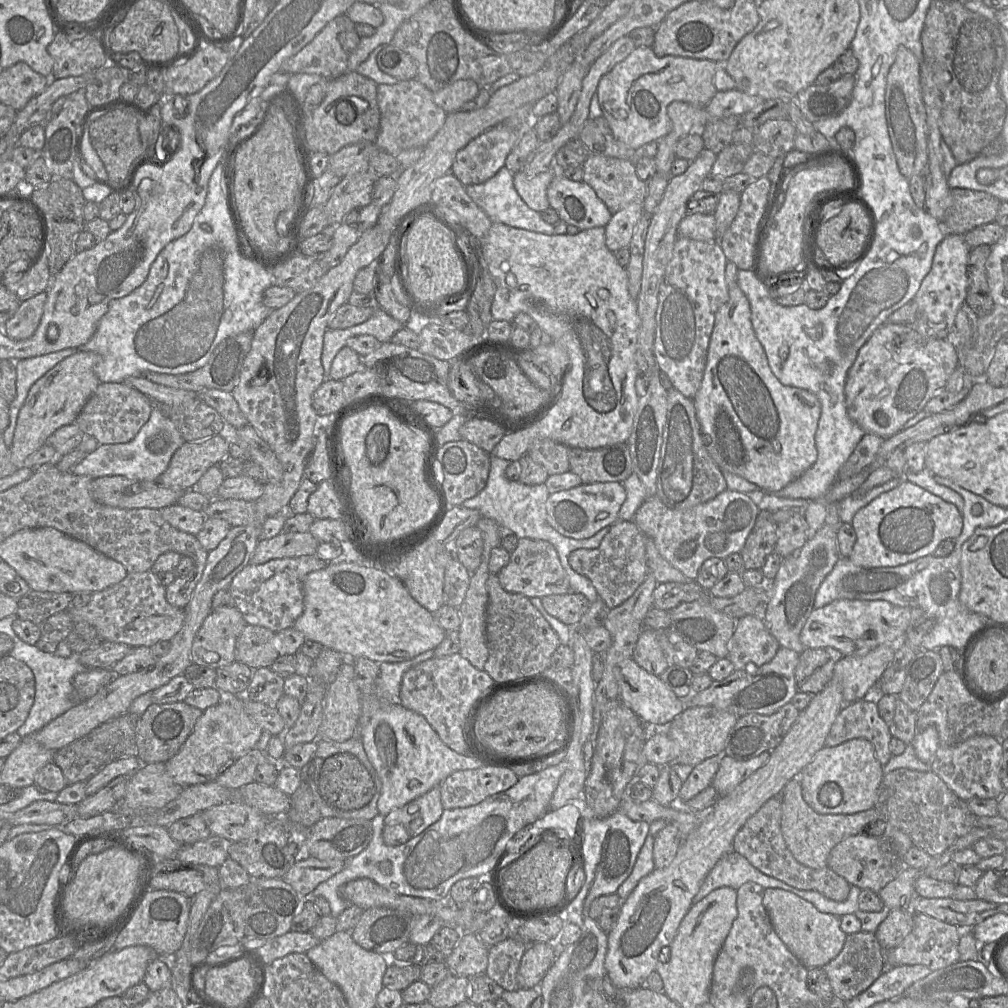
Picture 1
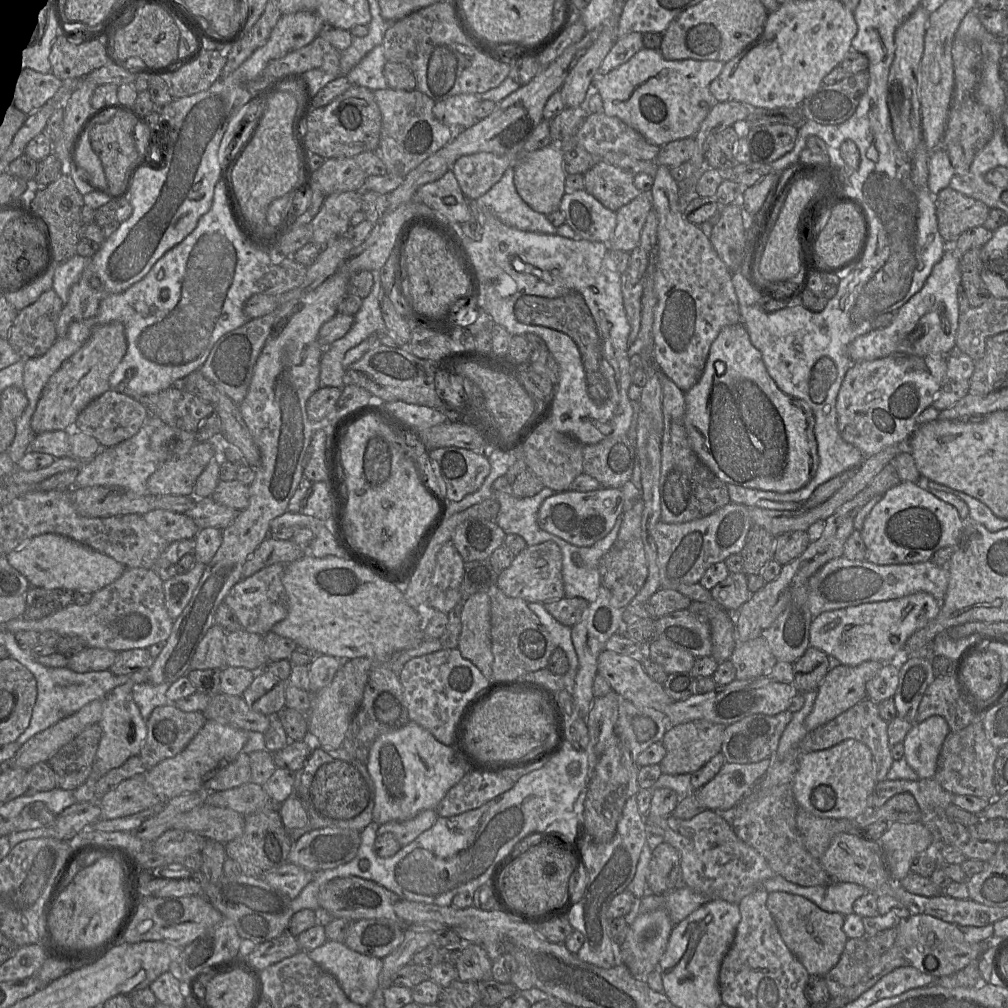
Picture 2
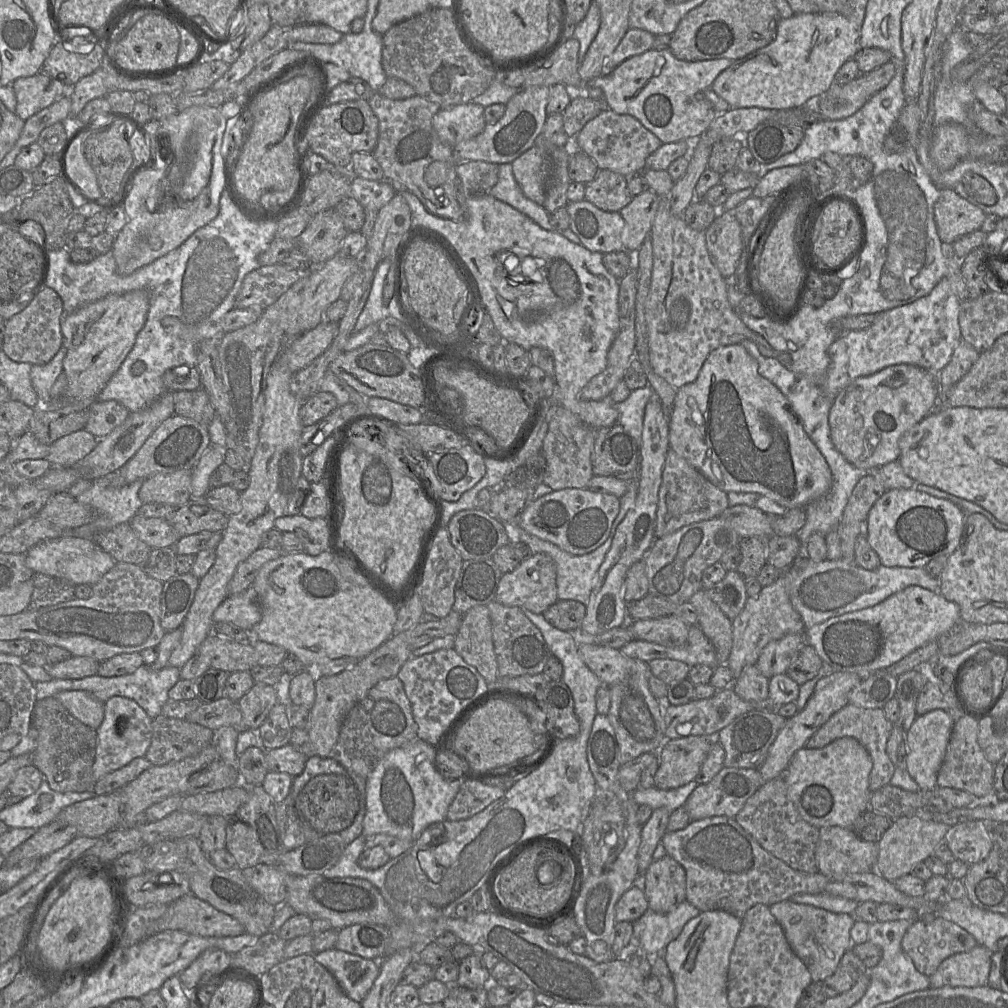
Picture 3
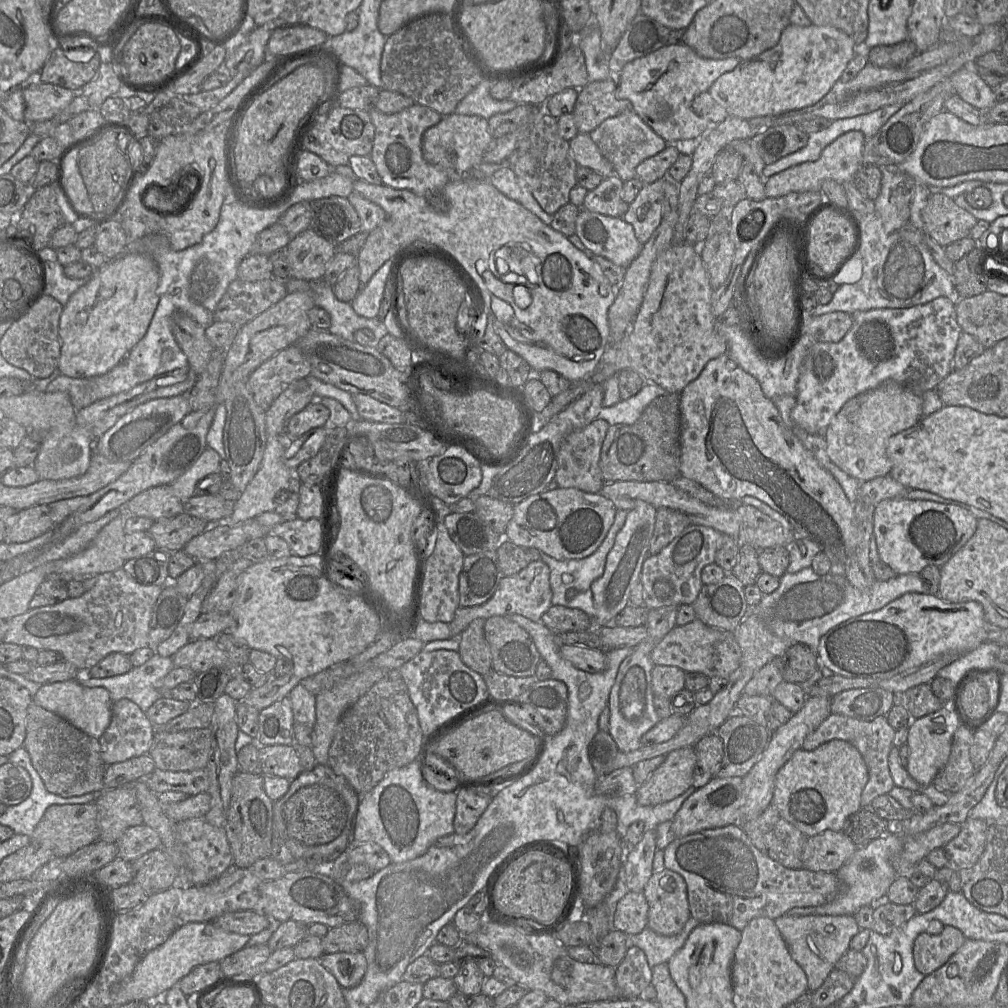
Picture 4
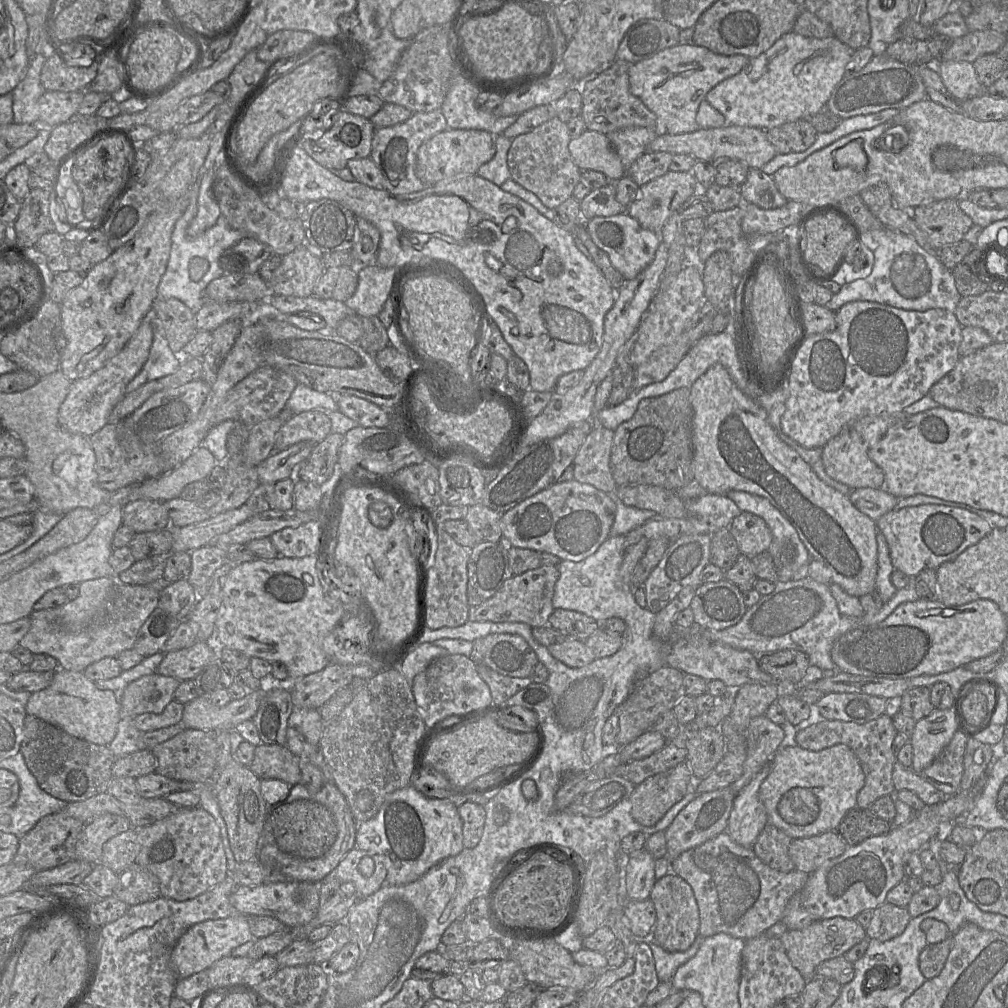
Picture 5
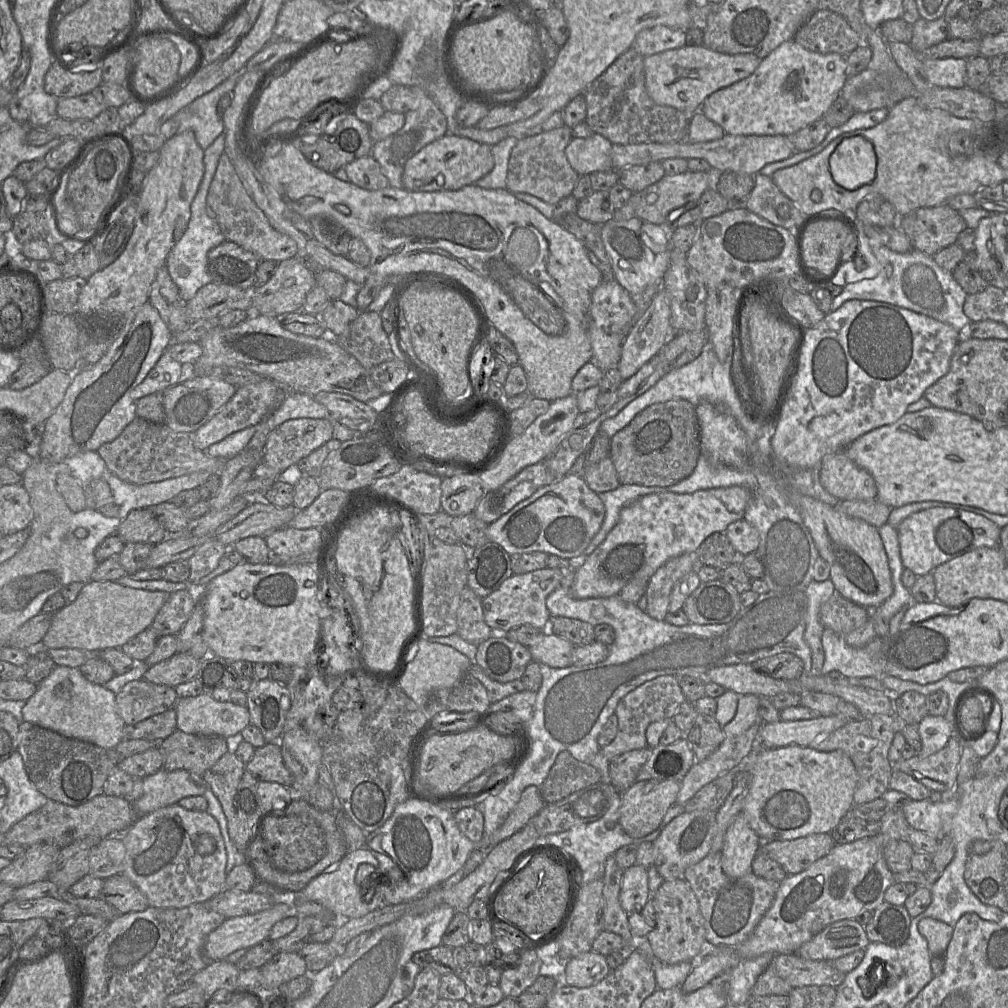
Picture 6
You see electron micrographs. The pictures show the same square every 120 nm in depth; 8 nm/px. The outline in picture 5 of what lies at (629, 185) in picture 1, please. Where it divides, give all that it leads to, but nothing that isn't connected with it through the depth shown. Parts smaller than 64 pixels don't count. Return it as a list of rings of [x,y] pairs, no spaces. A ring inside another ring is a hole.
[[[613,182],[592,190],[580,201],[582,219],[589,221],[594,217],[609,217],[627,212],[627,208],[616,200],[616,188]]]

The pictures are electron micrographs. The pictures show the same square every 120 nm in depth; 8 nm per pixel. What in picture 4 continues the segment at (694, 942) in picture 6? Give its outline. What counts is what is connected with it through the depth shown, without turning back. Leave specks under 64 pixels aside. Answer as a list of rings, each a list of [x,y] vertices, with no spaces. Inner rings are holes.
[[[665,868],[652,874],[643,894],[649,905],[648,927],[665,936],[680,933],[691,917],[685,879]]]

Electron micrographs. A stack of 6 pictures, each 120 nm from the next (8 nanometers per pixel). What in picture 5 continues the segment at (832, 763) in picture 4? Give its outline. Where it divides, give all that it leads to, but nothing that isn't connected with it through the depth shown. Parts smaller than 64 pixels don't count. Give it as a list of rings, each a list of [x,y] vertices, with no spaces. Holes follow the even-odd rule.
[[[788,740],[772,756],[770,764],[770,772],[760,785],[759,798],[767,813],[767,823],[792,839],[837,831],[844,816],[857,808],[857,795],[865,784],[865,774],[849,746],[836,744],[811,751]]]

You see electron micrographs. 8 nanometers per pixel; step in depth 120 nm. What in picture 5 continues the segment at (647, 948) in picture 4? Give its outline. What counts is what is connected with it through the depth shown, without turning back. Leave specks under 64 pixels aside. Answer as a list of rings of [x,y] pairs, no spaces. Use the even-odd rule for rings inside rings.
[[[697,935],[689,949],[680,952],[668,952],[652,940],[649,945],[653,954],[655,969],[660,982],[671,981],[676,970],[695,956],[701,944],[701,936]]]

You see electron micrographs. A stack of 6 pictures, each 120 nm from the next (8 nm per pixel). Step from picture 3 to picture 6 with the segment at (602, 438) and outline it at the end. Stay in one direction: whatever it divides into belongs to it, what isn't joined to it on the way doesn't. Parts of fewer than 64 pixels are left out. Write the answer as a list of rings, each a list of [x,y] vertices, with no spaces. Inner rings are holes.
[[[686,400],[648,406],[611,438],[610,458],[622,485],[674,485],[692,474],[700,454],[700,426],[695,406]]]

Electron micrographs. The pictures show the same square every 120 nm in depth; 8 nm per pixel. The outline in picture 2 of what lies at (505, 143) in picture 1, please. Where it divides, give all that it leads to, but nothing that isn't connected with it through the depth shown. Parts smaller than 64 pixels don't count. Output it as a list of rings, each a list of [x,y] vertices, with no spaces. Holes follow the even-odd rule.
[[[488,152],[461,156],[452,166],[460,188],[468,200],[477,200],[503,176],[513,159]]]

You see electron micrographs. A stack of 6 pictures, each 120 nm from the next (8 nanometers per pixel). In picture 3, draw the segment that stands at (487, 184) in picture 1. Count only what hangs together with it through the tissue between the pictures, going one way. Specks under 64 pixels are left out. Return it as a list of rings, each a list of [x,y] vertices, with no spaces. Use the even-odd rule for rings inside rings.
[[[512,164],[499,165],[498,182],[488,193],[528,216],[543,229],[555,231],[550,223],[550,213],[524,195],[514,177]]]

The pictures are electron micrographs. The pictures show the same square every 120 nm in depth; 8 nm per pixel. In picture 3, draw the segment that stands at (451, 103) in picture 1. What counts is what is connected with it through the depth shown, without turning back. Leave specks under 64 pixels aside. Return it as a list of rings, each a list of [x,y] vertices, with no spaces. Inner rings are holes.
[[[468,102],[452,108],[440,108],[432,117],[432,126],[440,141],[454,148],[484,130],[484,107]]]

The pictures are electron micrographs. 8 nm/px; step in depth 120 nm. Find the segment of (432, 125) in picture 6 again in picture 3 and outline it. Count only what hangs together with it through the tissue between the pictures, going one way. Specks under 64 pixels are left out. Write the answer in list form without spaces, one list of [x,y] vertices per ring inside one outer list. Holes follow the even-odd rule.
[[[374,92],[368,102],[378,119],[378,140],[373,155],[383,170],[384,179],[393,185],[396,192],[413,193],[434,215],[462,220],[462,208],[457,201],[458,176],[453,164],[453,148],[440,141],[432,126],[432,117],[440,106],[417,94],[407,99],[392,100]],[[434,161],[448,164],[448,178],[441,187],[430,187],[424,180],[426,167]]]

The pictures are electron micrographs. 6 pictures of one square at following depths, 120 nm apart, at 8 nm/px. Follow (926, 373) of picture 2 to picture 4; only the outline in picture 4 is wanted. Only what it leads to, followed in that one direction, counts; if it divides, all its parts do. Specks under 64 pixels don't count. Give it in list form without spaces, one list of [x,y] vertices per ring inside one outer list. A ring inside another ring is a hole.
[[[895,381],[848,400],[832,418],[824,432],[827,454],[831,461],[860,482],[889,475],[892,463],[886,448],[890,437],[916,425],[923,417],[923,398],[918,393]]]

